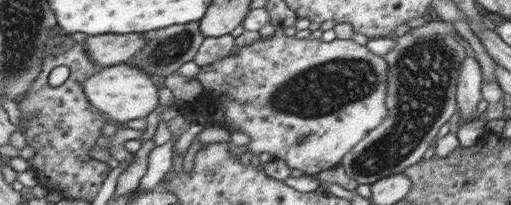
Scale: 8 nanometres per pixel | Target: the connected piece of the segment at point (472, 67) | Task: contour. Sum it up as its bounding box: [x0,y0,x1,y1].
[455,57,481,120]

